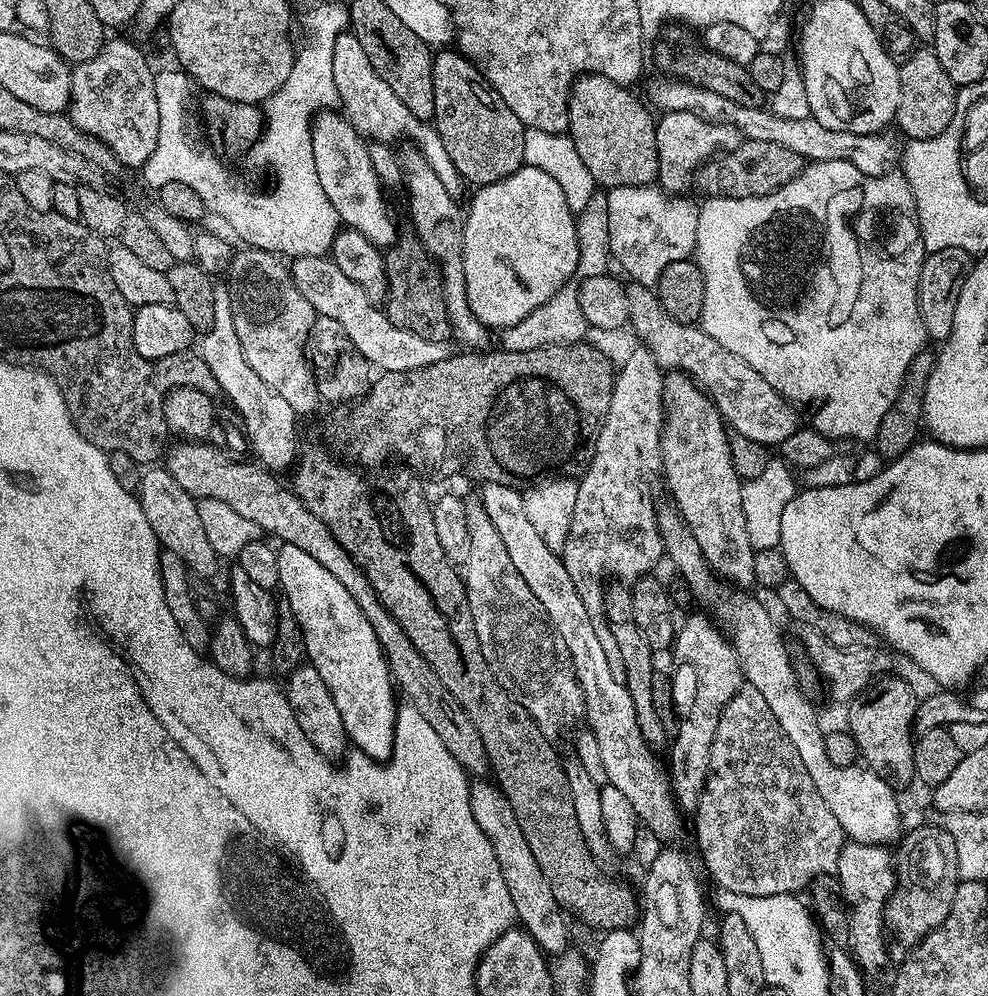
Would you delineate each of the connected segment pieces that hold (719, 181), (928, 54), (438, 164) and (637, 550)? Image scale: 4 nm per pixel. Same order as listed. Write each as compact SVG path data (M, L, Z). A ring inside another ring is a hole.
M744 140L731 148L729 152L709 159L707 164L696 171L695 187L700 187L705 197L733 196L734 198L750 198L765 196L790 182L806 167L806 161L794 150L786 150L778 142L758 142Z
M928 46L917 47L912 55L899 65L899 70L900 93L895 127L908 140L925 140L942 134L942 130L946 130L946 126L950 126L954 118L958 88L953 84L950 74L942 70L942 62L938 62L936 53Z
M345 30L335 37L330 44L332 50L332 69L334 70L334 86L340 95L343 115L347 116L361 136L372 142L392 144L405 136L416 151L422 153L430 170L438 174L442 186L450 195L459 197L460 191L466 188L466 181L460 171L450 162L450 154L446 154L446 146L442 146L442 138L438 138L435 127L431 123L414 118L406 106L398 99L398 94L382 82L378 70L370 66L370 58L366 58L366 50L362 50L362 42L351 30Z
M636 346L636 349L633 350L632 353L629 354L628 357L624 360L624 365L619 366L618 371L615 373L615 384L613 386L613 392L612 397L610 398L610 408L609 412L606 414L604 418L604 422L600 428L600 433L598 434L598 438L596 439L596 448L594 451L592 451L592 461L588 463L587 468L584 469L582 475L579 477L578 480L578 498L574 502L574 515L576 516L576 524L570 524L570 528L576 528L576 536L584 536L584 540L592 540L592 544L588 544L588 548L596 548L596 552L572 552L572 556L580 556L580 560L584 560L584 568L572 568L572 564L568 564L566 568L566 574L570 572L584 572L584 588L580 588L580 580L576 580L576 576L570 577L570 582L574 582L574 590L578 590L578 595L582 598L583 605L588 604L586 607L586 614L590 614L590 623L596 624L596 620L600 620L600 617L604 615L604 590L606 587L606 579L604 580L604 576L612 576L608 578L615 578L617 581L620 582L635 582L640 579L641 576L649 575L653 571L652 568L655 566L656 563L659 562L659 560L663 561L665 559L664 554L664 543L662 542L662 534L658 530L658 518L656 517L656 509L658 507L658 501L655 500L654 497L652 497L652 475L659 473L661 471L662 465L660 462L660 434L661 430L664 428L664 378L665 373L662 371L660 363L657 362L657 360L654 358L654 354L650 354L650 350L648 348L645 348L643 346Z

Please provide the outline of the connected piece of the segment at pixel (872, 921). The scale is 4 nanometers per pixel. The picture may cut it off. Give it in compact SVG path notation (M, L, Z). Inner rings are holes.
M848 840L840 851L834 875L840 882L841 894L844 896L845 906L848 910L849 940L846 948L863 975L871 978L871 976L878 975L887 966L888 960L890 961L890 944L886 939L884 926L884 908L896 885L896 861L893 853L885 845L863 844L857 840Z

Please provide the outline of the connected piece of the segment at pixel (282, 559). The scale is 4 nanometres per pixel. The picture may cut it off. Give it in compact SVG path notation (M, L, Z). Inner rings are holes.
M284 544L277 551L276 558L280 575L279 587L284 588L284 596L288 599L287 611L296 619L296 625L304 636L307 659L318 670L318 674L322 674L322 682L326 682L334 698L334 706L338 706L338 714L342 714L342 726L349 741L372 760L389 760L394 746L398 703L396 704L394 697L388 696L394 692L392 673L388 671L388 661L384 658L384 651L380 648L366 614L362 614L358 602L354 602L350 590L346 590L346 586L342 586L342 582L338 582L338 578L334 578L334 574L330 574L326 566L322 566L322 562L310 558L306 550L298 550L298 546L293 544Z

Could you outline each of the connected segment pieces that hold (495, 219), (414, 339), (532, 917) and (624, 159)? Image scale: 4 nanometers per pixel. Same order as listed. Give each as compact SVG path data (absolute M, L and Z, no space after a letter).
M527 166L520 168L514 174L502 178L493 184L485 184L477 187L472 196L472 205L467 205L466 215L464 217L464 273L466 274L466 302L470 302L470 310L484 323L485 328L489 330L503 330L513 328L522 318L526 318L534 310L538 310L546 302L550 302L555 296L561 295L565 290L564 283L568 279L577 275L579 262L579 244L578 234L576 233L577 217L570 210L566 202L566 194L562 194L562 186L546 174L546 170L529 168Z
M327 255L298 256L291 261L290 271L296 289L307 298L319 315L334 318L342 326L347 343L365 359L373 369L381 373L390 371L412 371L450 355L449 345L445 342L426 342L410 330L402 330L390 322L390 318L377 305L366 298L366 294Z
M473 783L470 788L470 806L474 814L474 822L478 822L490 846L494 846L494 858L498 858L502 878L506 878L506 890L510 890L510 902L514 902L519 927L532 936L536 945L545 953L555 954L565 951L569 947L567 924L569 921L566 919L564 909L554 898L550 890L550 882L546 882L518 826L518 818L514 818L514 810L510 802L495 783Z
M589 72L576 78L568 95L567 135L572 137L586 170L604 190L651 185L658 177L656 120L648 113L649 105L632 91L602 74Z

